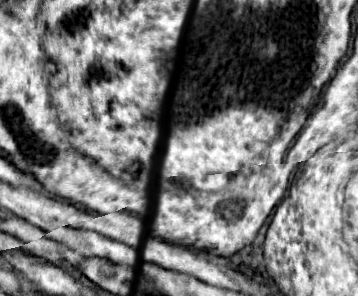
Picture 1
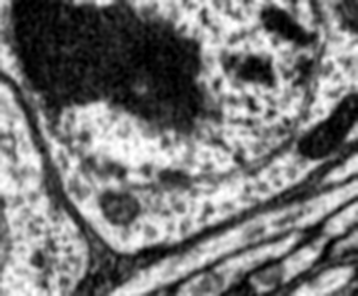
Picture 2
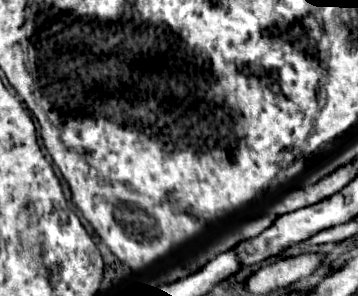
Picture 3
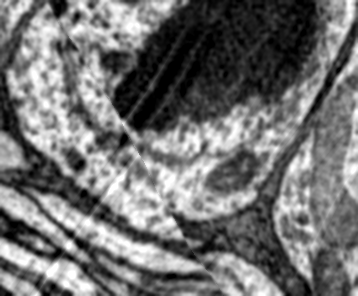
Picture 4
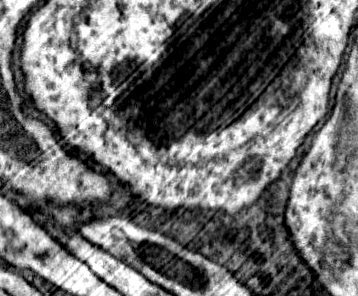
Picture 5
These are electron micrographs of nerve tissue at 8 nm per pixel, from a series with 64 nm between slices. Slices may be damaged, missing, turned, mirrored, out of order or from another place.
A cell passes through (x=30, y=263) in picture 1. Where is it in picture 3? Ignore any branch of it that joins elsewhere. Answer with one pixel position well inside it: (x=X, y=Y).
(x=269, y=277)

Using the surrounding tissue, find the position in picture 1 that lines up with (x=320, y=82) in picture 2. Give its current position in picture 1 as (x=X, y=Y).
(x=43, y=83)

